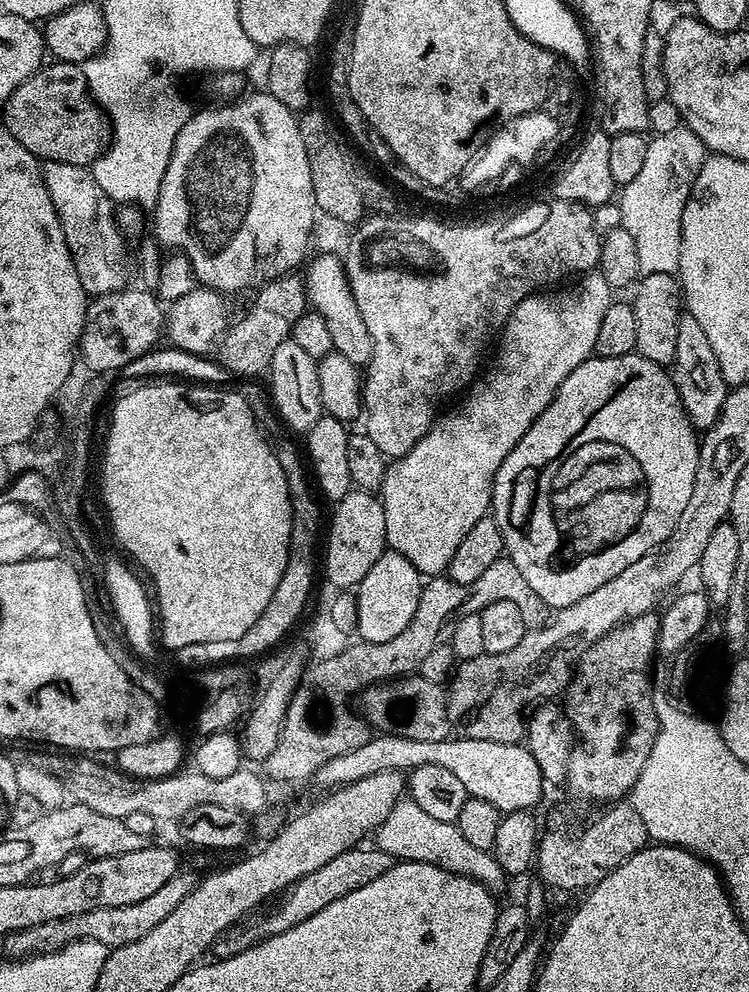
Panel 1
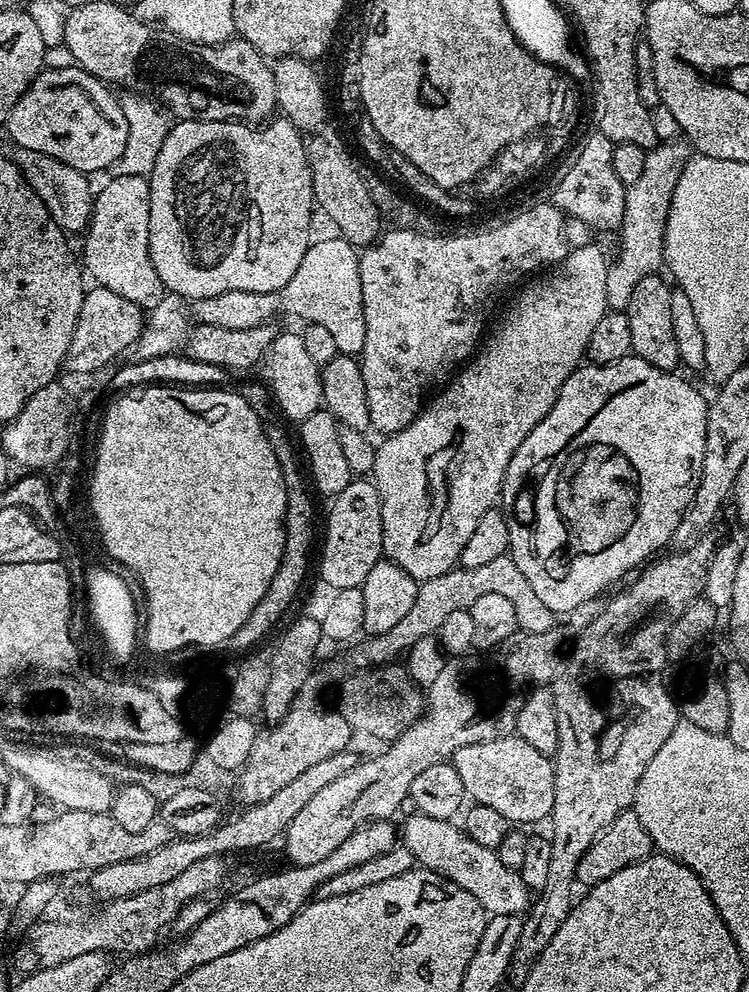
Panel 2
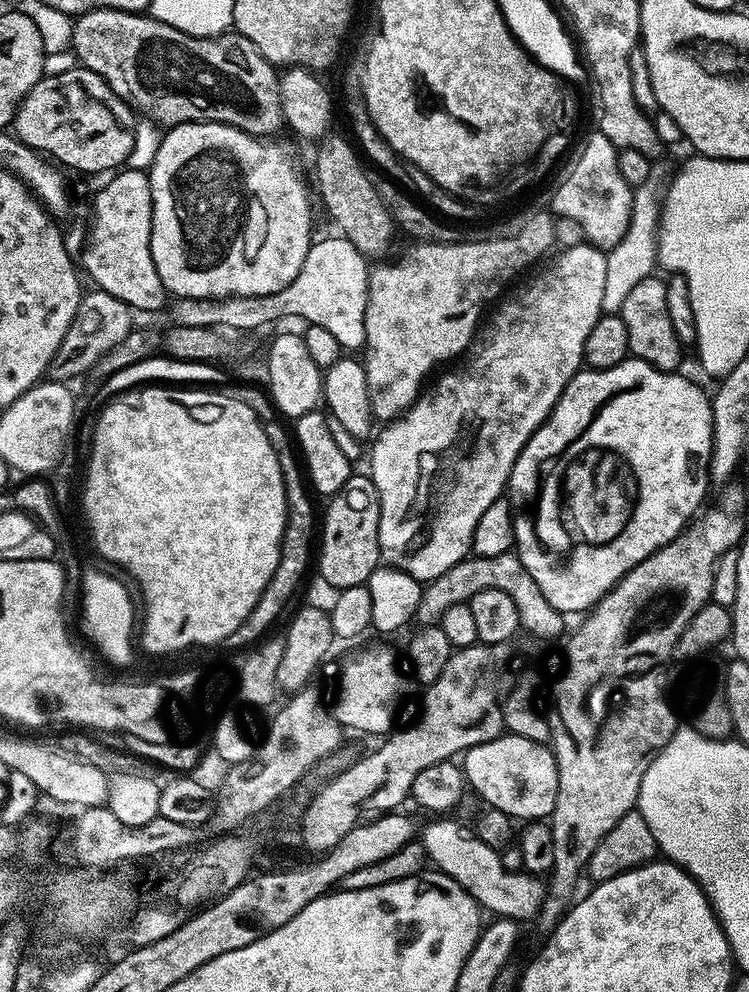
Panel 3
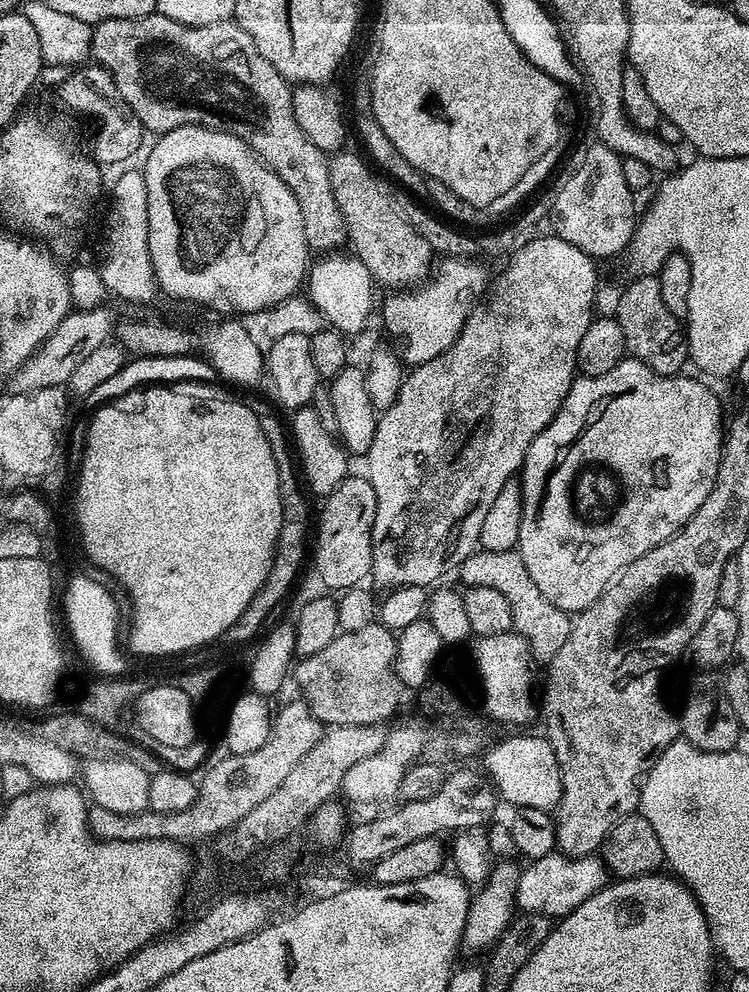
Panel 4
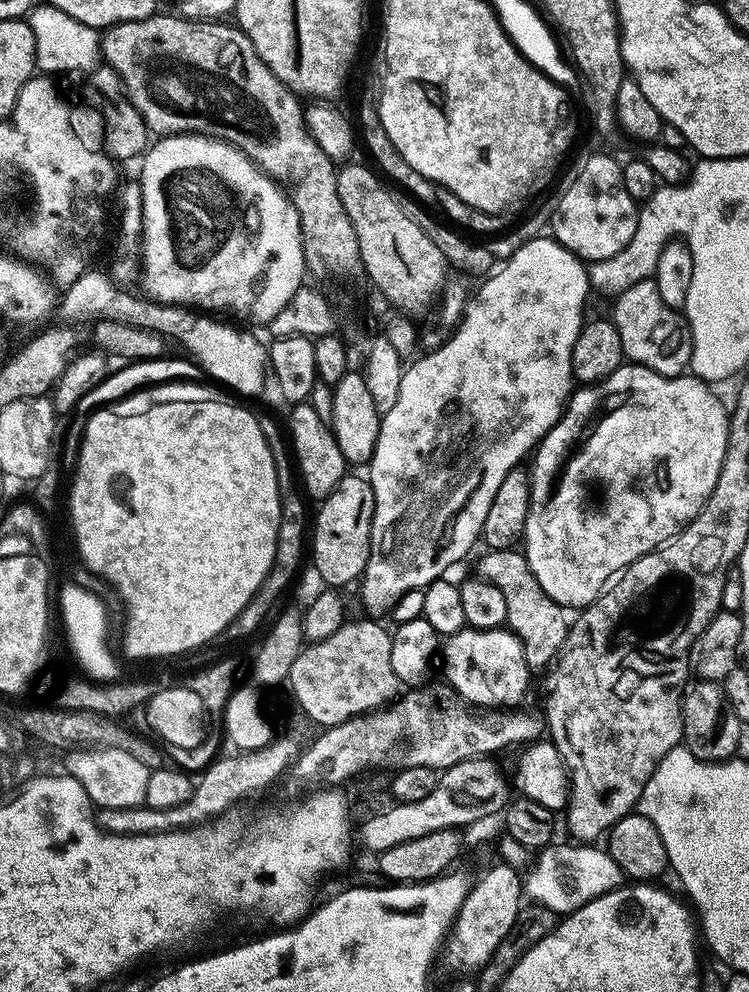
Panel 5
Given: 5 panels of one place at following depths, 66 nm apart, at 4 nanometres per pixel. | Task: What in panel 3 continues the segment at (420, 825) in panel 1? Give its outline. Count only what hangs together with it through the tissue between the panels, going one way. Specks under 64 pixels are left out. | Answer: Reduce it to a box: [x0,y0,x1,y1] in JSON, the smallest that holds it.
[422,818,546,922]

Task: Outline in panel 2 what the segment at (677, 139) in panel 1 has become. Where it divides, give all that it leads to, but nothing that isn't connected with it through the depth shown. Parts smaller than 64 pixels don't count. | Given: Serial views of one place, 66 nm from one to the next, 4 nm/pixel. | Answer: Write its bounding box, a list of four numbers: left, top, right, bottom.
[606,142,686,311]

